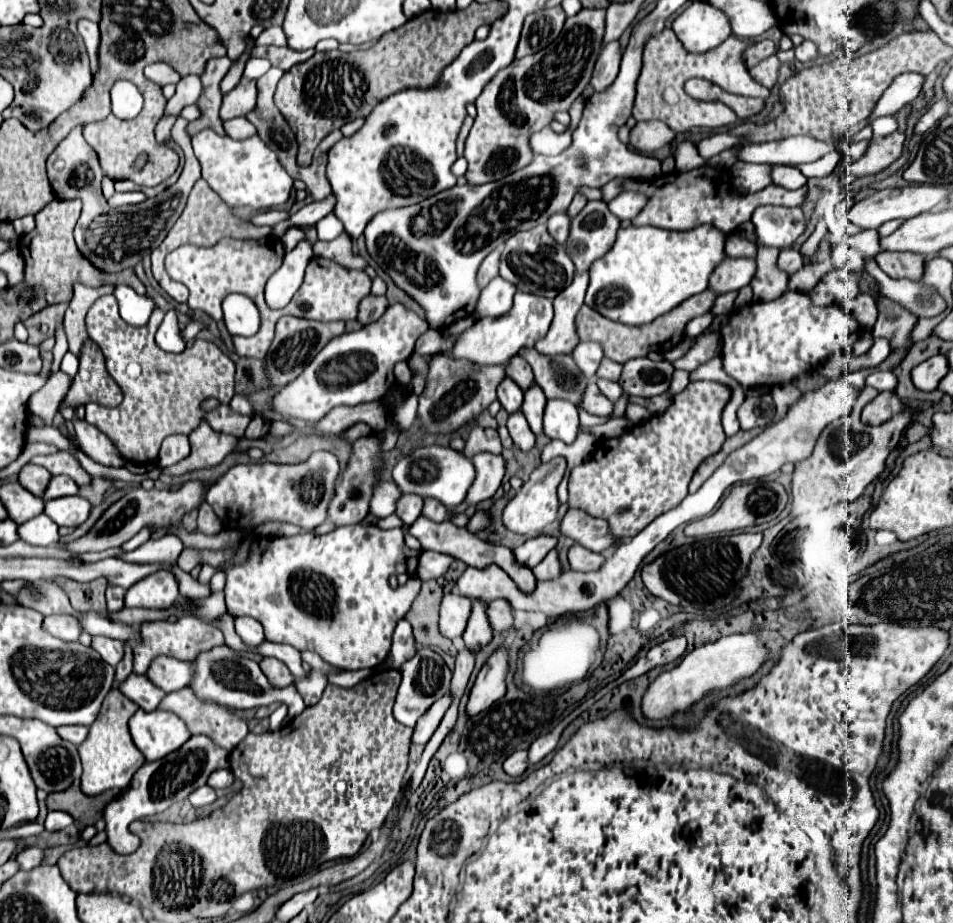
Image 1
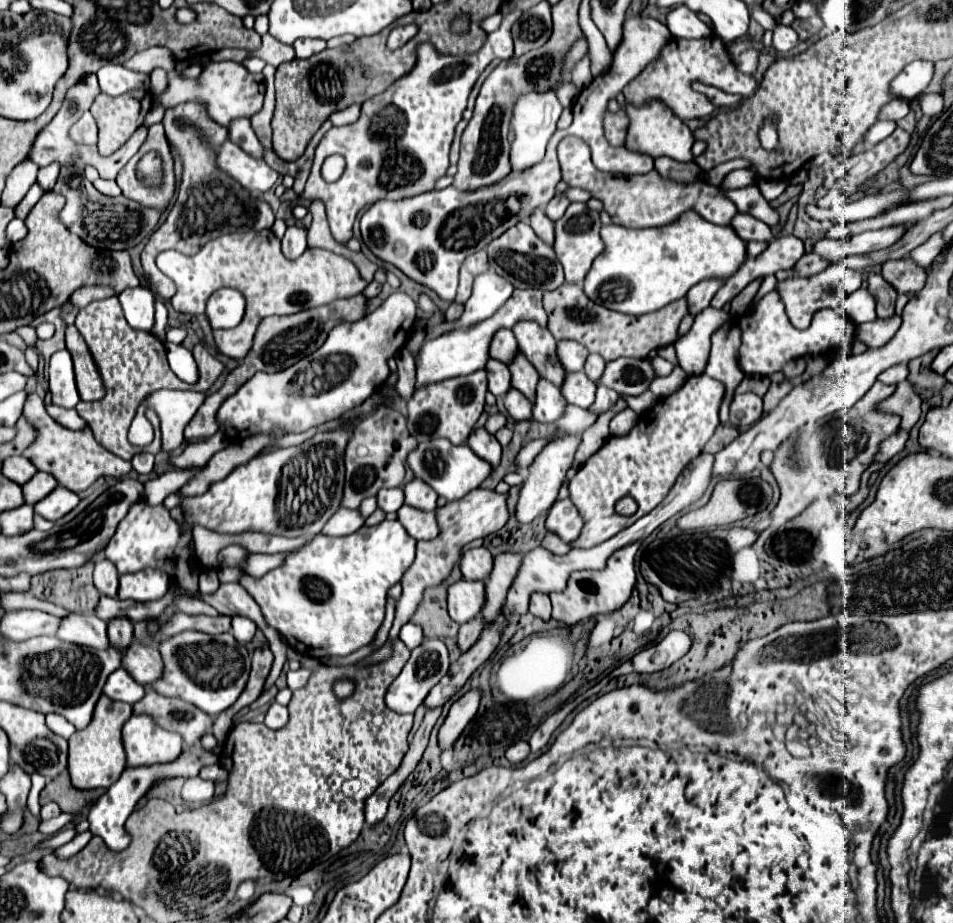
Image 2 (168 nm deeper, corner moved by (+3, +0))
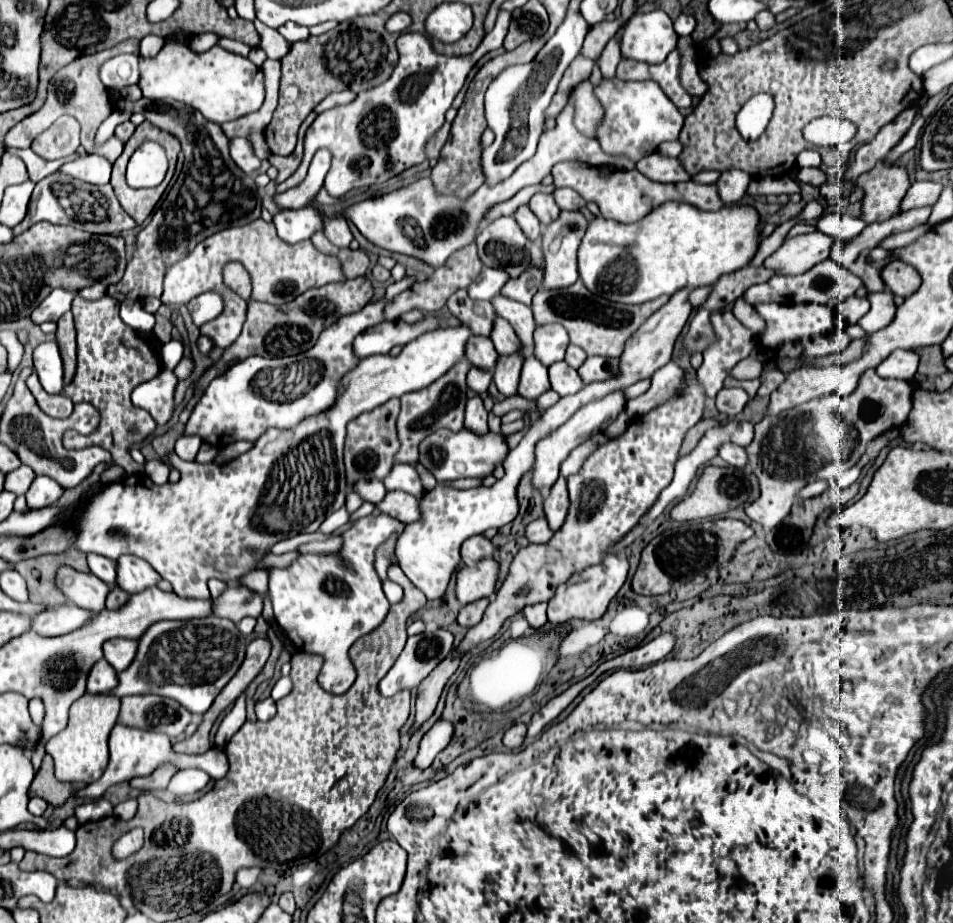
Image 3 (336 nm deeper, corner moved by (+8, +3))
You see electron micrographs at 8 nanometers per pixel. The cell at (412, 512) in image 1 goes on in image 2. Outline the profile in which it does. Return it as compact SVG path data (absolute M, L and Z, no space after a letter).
M402 487L382 489L378 491L378 507L386 513L396 513L404 505L404 491Z

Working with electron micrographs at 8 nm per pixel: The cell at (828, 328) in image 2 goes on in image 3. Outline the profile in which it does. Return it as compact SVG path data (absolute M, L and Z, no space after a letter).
M759 304L755 310L765 318L767 328L759 334L759 342L765 348L777 348L787 340L801 340L815 334L827 334L835 330L835 316L831 308L821 304Z

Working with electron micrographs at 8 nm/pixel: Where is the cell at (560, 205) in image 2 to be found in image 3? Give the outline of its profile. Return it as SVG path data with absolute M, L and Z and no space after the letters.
M535 194L535 196L531 198L531 202L529 202L529 208L531 208L531 212L539 218L539 222L541 222L543 226L551 224L551 222L559 216L559 212L561 212L551 194Z

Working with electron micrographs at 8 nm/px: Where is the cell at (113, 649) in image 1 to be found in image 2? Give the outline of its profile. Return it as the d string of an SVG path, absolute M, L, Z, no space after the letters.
M72 613L64 617L56 637L68 643L86 645L94 649L110 647L108 635L106 635L106 623L98 619L94 613Z

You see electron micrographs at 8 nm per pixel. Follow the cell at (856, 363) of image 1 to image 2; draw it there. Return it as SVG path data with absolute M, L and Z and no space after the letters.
M898 315L890 317L890 319L874 319L870 323L862 323L856 329L856 337L866 343L868 349L876 349L876 347L884 347L884 343L888 343L896 331L900 329L902 319Z

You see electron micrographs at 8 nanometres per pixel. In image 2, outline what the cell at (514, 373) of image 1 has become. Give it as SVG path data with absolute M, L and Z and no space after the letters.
M508 329L498 331L490 345L490 357L502 361L504 365L510 365L516 355L518 355L518 343L516 343L512 331L508 331Z

